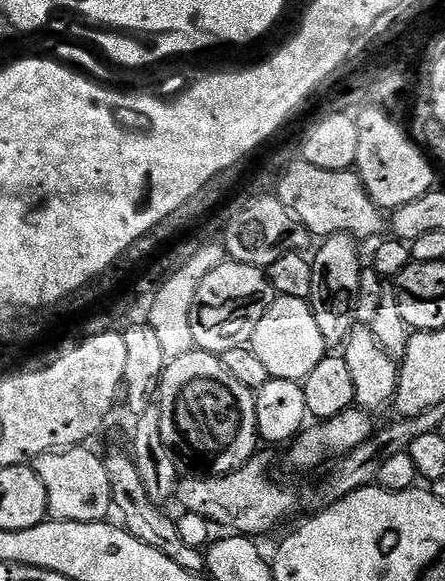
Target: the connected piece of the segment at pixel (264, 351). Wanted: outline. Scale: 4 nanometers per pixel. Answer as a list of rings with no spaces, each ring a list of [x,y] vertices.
[[[282,294],[263,312],[263,320],[255,324],[251,348],[255,356],[267,367],[270,378],[304,383],[307,376],[327,357],[323,332],[315,321],[315,312],[304,298]]]

